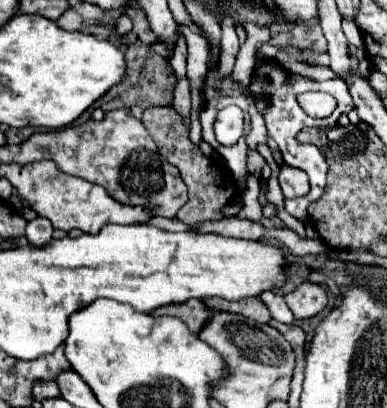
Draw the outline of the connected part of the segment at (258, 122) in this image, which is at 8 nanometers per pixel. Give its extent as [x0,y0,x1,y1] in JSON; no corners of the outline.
[246,104,267,150]

